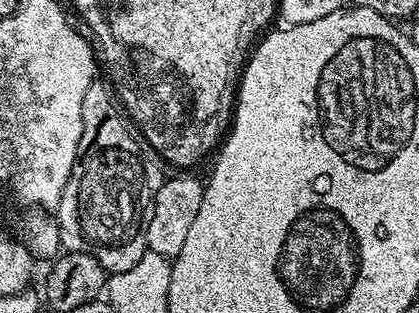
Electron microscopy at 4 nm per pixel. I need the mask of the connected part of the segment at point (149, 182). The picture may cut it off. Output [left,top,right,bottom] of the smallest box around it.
[54,80,162,275]

